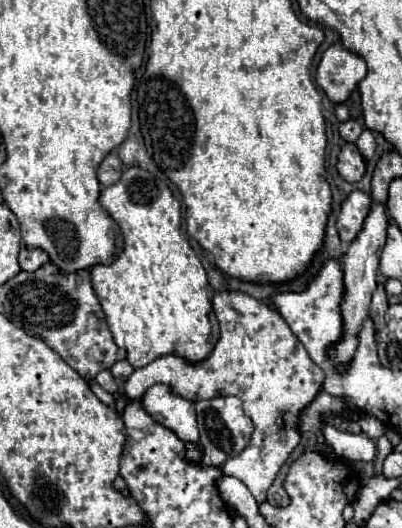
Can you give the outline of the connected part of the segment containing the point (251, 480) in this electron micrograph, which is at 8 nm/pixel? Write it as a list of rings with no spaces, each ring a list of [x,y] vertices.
[[[221,291],[213,297],[213,311],[219,319],[219,329],[221,329],[221,337],[215,345],[215,349],[211,351],[211,355],[201,361],[201,363],[189,363],[177,355],[165,355],[155,359],[153,363],[135,369],[131,373],[131,377],[125,383],[125,393],[129,399],[141,399],[143,393],[155,385],[155,383],[163,383],[167,385],[173,393],[177,393],[183,399],[189,401],[201,401],[201,399],[213,399],[219,395],[235,395],[243,401],[243,411],[245,415],[253,421],[255,429],[251,433],[249,445],[233,459],[229,459],[223,465],[223,473],[237,477],[239,481],[243,481],[247,485],[247,489],[253,493],[253,497],[257,499],[257,503],[263,503],[267,497],[267,489],[271,487],[275,475],[279,473],[279,469],[283,467],[283,463],[287,461],[287,457],[291,455],[291,451],[299,445],[301,441],[301,433],[299,433],[299,413],[317,397],[317,393],[321,391],[325,373],[321,371],[319,365],[315,365],[311,361],[311,357],[307,355],[303,343],[293,335],[293,331],[289,329],[289,325],[285,323],[285,319],[273,311],[267,303],[261,303],[245,293],[237,293],[237,291]]]

